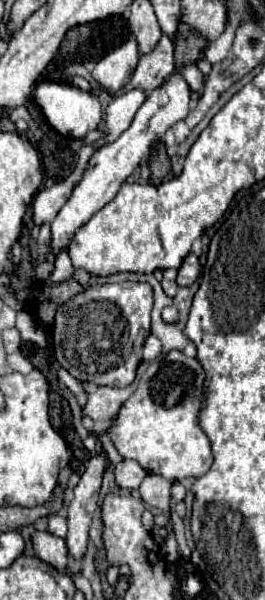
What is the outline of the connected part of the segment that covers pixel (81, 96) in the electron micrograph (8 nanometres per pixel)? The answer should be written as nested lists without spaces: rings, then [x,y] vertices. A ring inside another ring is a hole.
[[[36,82],[34,102],[40,106],[50,126],[58,130],[58,134],[68,138],[84,138],[90,130],[96,130],[98,124],[102,122],[102,108],[100,108],[98,96],[92,92],[84,92],[76,86],[66,86],[58,82]]]

